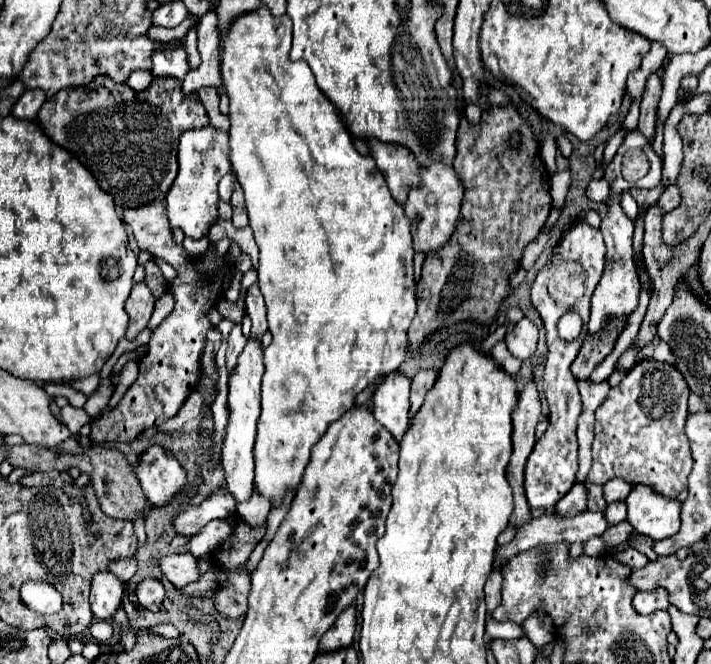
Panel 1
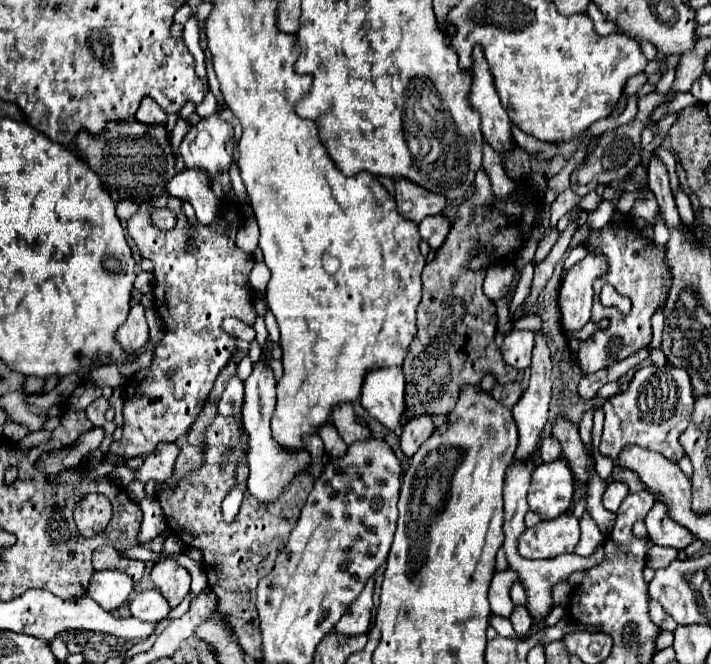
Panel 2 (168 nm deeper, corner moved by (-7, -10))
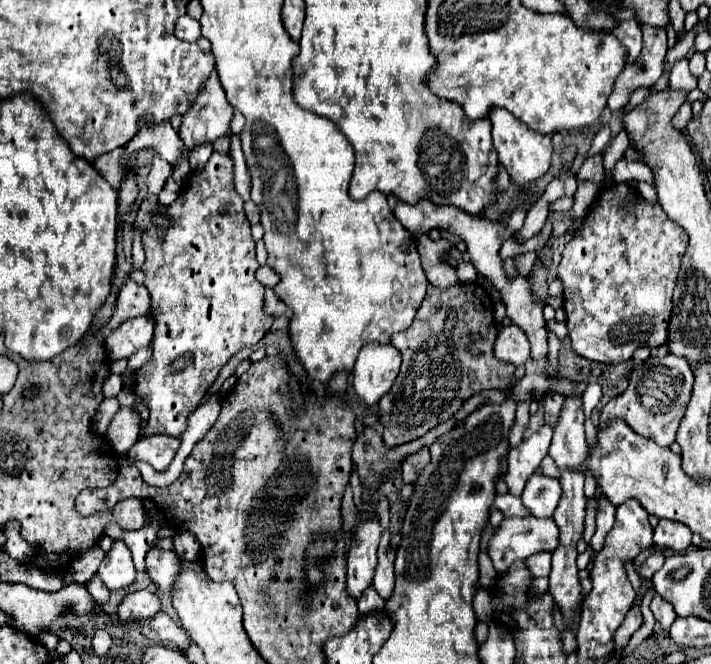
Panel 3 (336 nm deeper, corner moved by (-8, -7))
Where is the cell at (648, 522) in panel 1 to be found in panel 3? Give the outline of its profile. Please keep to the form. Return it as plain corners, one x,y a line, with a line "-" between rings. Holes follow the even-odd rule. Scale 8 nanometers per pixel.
659,519
659,525
655,527
653,541
659,549
673,549
673,551
685,551
691,545
691,531
689,527
681,523
673,523
669,519

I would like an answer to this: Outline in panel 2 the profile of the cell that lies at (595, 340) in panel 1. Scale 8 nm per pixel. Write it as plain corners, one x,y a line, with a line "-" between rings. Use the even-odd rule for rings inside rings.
630,216
626,218
626,222
620,222
618,228
612,228
612,224
608,224
600,232
588,234
584,246
588,248
588,252
604,254
608,258
608,274
604,274
604,278
598,278
594,282
594,306
590,318
596,326
604,328
598,328
588,340
580,340
576,352
582,372
592,374
636,354
640,348
650,344
652,340
650,320
654,312
662,308
668,298
670,266
666,264
666,246
656,246
652,240
644,238
642,232
632,224
-
604,284
612,284
618,294
628,296
632,300
632,310
628,314
622,314
614,306
606,308
600,304
600,288

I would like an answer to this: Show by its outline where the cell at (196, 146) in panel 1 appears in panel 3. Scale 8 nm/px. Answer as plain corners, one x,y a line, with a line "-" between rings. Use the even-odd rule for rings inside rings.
213,71
209,75
209,83
205,91
197,97
197,103
183,115
183,123
179,127
179,137
189,151
203,143
213,143
223,135
231,133
233,107
225,99
225,91

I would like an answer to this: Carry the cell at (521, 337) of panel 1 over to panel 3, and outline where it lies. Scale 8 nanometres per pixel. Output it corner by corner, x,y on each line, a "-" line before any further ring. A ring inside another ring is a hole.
517,325
505,327
495,341
495,355
497,355
497,359
501,359
505,363
523,365
529,359
527,335

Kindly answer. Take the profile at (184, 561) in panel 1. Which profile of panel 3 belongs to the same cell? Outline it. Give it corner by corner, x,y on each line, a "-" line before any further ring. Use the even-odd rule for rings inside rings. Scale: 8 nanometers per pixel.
151,547
147,557
145,557
147,573
157,585
161,593
173,595
175,591
175,581
181,575
181,557
175,551
163,551
157,547

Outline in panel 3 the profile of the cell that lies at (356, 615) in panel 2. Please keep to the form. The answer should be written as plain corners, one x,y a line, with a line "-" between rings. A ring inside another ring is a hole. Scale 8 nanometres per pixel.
369,521
365,527
361,527
361,531
357,531
357,543
347,551
347,593
355,601
359,601
365,589
373,585
379,537
379,521

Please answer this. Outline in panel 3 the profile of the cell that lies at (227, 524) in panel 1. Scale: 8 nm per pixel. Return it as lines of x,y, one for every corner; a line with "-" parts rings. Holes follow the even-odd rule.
178,531
173,537
173,544
175,552
187,562
196,560
202,550
196,537
189,531

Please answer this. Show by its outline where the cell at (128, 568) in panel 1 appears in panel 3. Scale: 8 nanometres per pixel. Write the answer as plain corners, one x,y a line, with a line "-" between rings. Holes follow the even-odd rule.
97,545
97,547
91,547
89,549
89,555
77,559
77,563
73,563
71,567
71,573
73,573
73,579
79,581
79,583
87,583
95,573
97,573
97,567
101,565
103,561
103,549

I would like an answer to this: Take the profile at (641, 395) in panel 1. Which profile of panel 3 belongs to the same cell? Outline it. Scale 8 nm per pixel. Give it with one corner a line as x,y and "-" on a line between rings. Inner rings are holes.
675,355
665,357
649,357
641,367
635,367
629,375
627,389
611,399
599,417
599,429
607,429
613,419
625,421
635,433
653,439
661,447
671,447
675,443
675,433
685,415
687,403
691,399
693,389
693,371
685,359
677,359

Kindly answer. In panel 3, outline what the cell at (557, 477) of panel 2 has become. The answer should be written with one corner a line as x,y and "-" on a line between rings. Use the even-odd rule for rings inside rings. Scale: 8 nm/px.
533,473
525,485
525,491
521,495
521,501
535,517
551,517
557,509
557,503
561,499
561,485
559,479

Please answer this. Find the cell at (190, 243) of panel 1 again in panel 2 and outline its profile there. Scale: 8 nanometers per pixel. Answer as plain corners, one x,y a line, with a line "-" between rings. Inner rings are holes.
182,170
172,182
166,182
166,194
174,198
186,198
194,210
196,218
202,224
210,224
216,220
220,210
220,200
212,192
208,178
204,178
204,170

